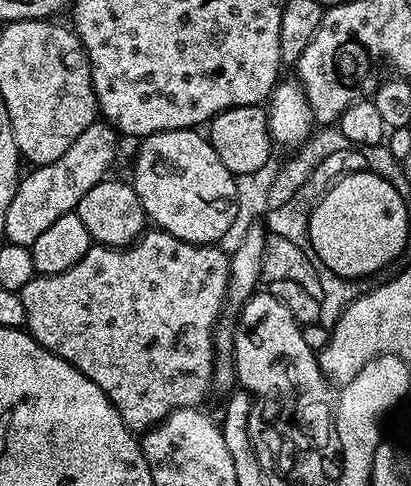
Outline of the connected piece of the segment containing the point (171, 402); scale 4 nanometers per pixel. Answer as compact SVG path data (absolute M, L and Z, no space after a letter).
M158 228L148 229L140 234L131 245L122 248L92 244L89 252L85 252L85 256L81 256L81 260L77 260L77 264L73 264L73 268L60 274L38 275L33 280L29 280L29 284L25 284L25 288L21 288L17 292L27 313L25 329L40 346L61 356L61 360L73 364L73 368L77 368L77 372L89 376L89 380L93 380L93 384L97 384L97 388L101 388L101 392L105 392L107 399L117 408L117 412L124 424L127 425L128 430L146 432L161 420L169 417L174 410L198 407L202 403L199 401L210 390L213 390L215 328L221 321L219 313L225 310L227 281L231 275L231 259L228 251L219 249L223 248L218 245L198 246L197 244L189 244L185 240L177 240L177 236Z

